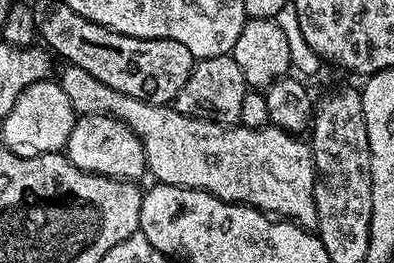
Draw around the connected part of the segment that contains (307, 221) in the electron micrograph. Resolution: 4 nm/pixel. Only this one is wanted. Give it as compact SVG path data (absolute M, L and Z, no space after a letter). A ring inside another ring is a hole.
M64 66L63 76L57 82L63 86L73 109L79 115L112 115L131 126L131 132L141 141L147 158L147 170L161 183L175 183L179 187L192 187L207 191L226 203L242 203L256 211L270 213L275 217L297 223L301 227L315 229L319 226L319 214L315 204L315 157L311 154L310 142L303 143L298 134L282 131L270 125L261 129L249 129L242 125L212 123L209 119L195 119L182 115L171 105L156 105L117 93L109 89L97 77L85 73L80 67Z

